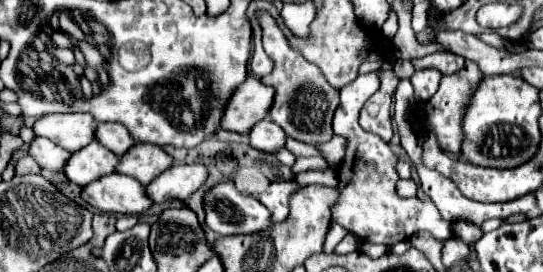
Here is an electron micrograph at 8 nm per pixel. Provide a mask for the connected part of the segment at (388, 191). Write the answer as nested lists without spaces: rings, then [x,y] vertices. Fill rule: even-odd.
[[[392,55],[384,57],[382,67],[378,71],[372,71],[368,75],[358,75],[352,83],[348,83],[344,89],[340,89],[340,105],[334,113],[334,133],[344,137],[346,143],[346,155],[338,167],[340,181],[338,181],[338,193],[340,197],[336,199],[336,205],[332,205],[332,221],[354,233],[360,241],[370,241],[370,243],[382,243],[382,245],[394,245],[398,241],[408,239],[416,231],[428,231],[432,233],[438,241],[448,241],[452,233],[452,223],[444,221],[432,201],[420,201],[418,197],[414,199],[402,199],[396,193],[396,183],[398,183],[398,171],[396,163],[398,157],[392,153],[390,145],[380,141],[374,133],[364,131],[358,125],[358,113],[362,105],[368,101],[370,95],[376,93],[380,87],[380,71],[390,71],[392,69]]]

